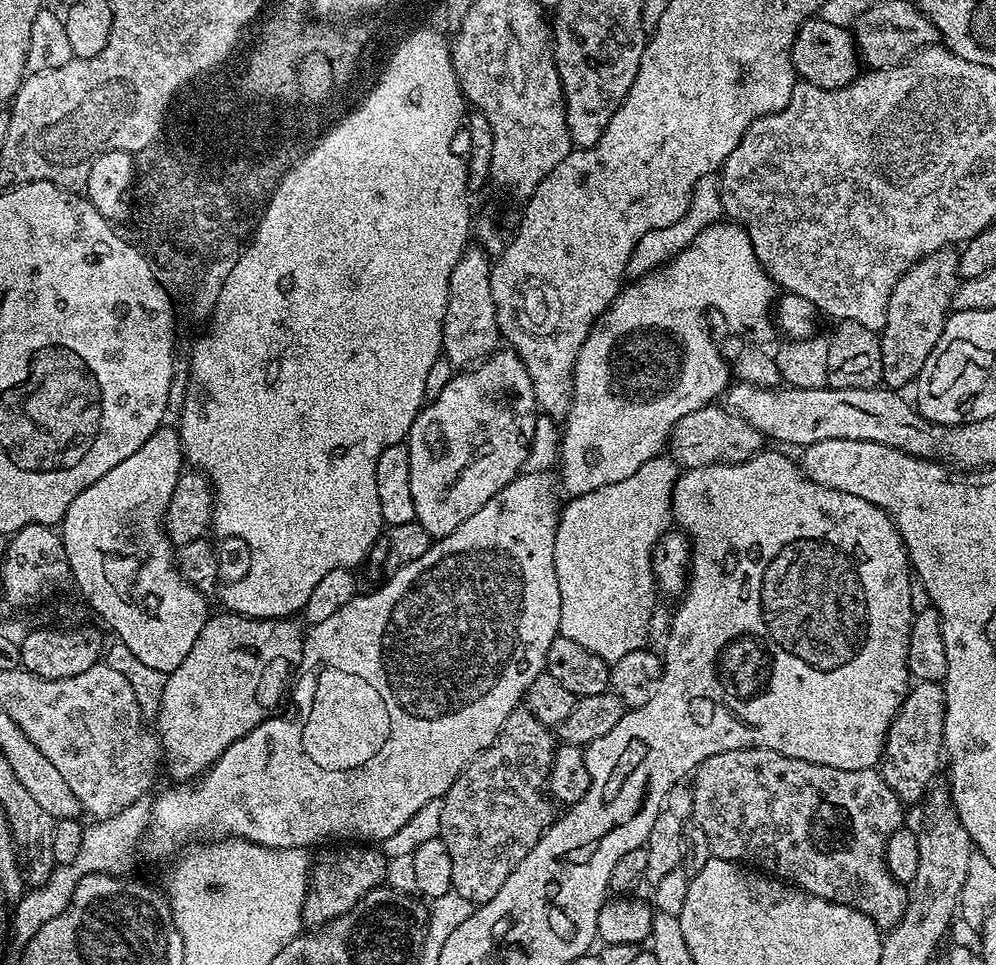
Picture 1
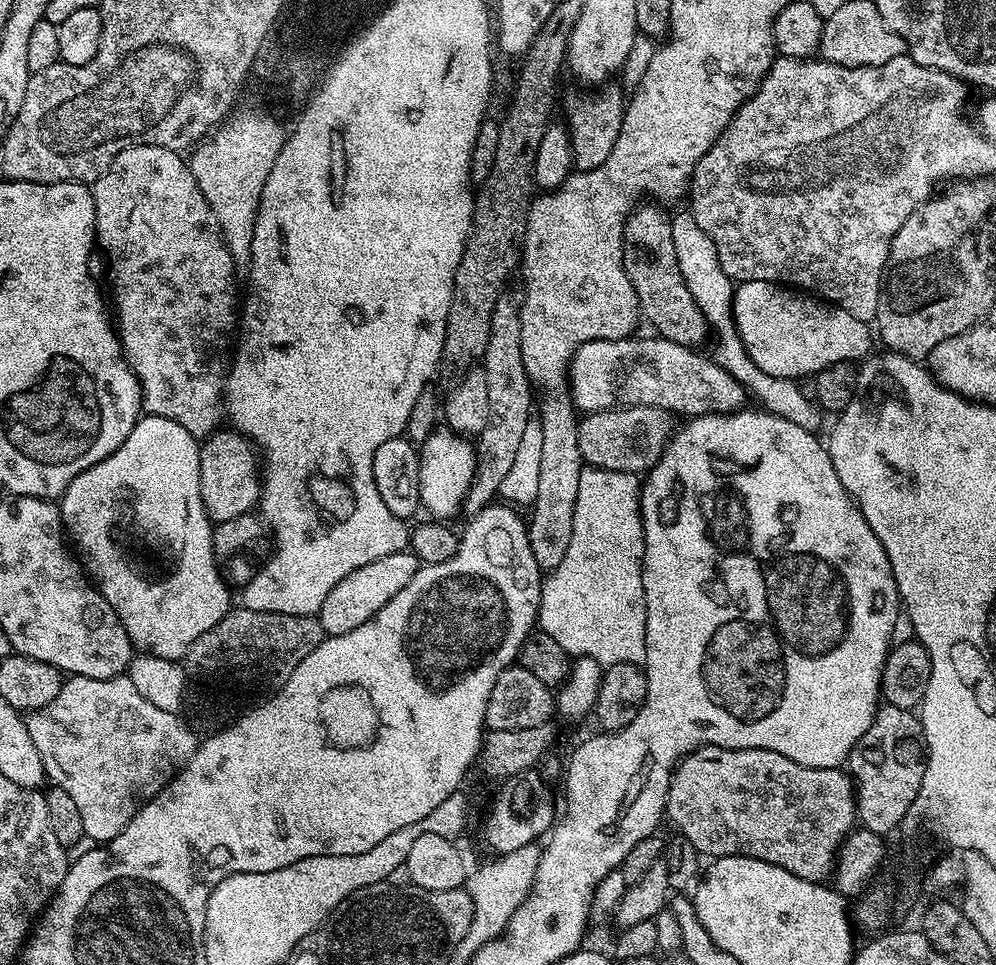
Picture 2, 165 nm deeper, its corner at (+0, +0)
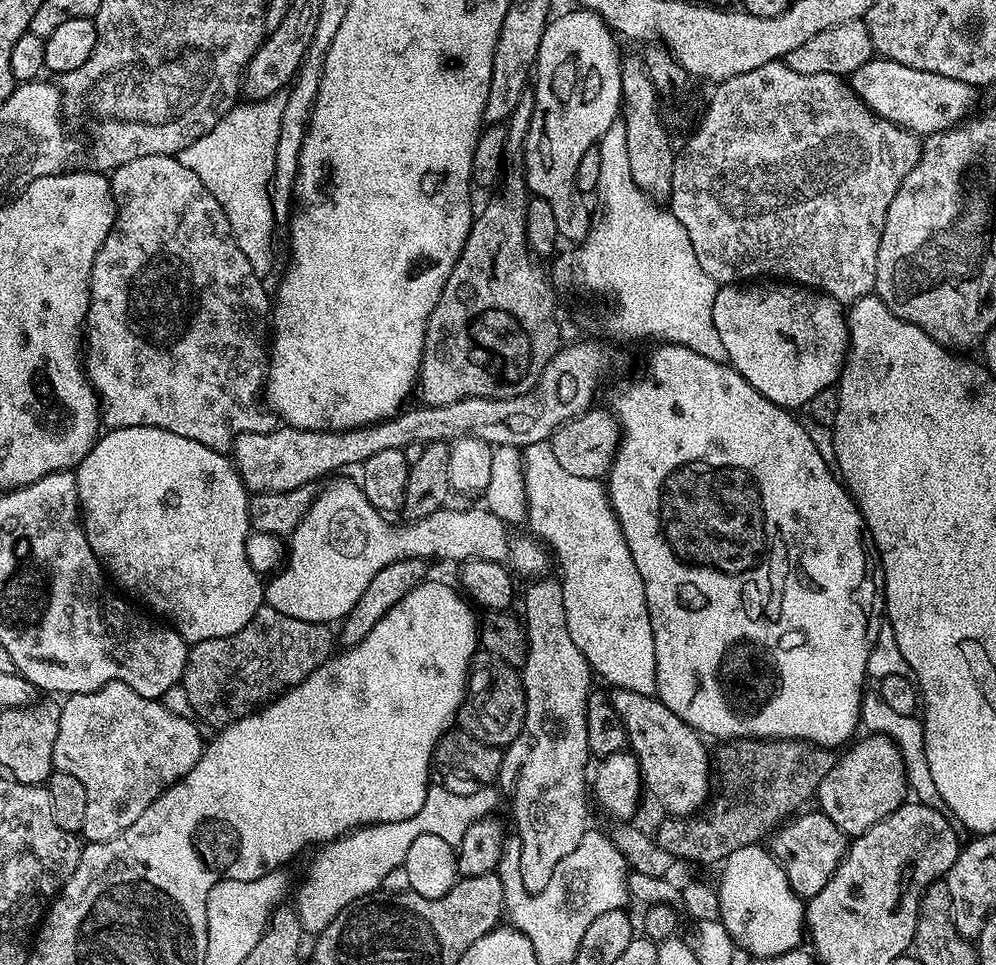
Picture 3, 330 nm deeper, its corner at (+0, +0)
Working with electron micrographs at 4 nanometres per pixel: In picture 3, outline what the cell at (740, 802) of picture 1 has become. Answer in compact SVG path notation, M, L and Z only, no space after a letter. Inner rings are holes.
M615 689L610 699L614 710L618 710L618 718L622 718L624 729L628 735L628 748L635 756L640 767L640 778L643 787L665 808L672 818L687 818L697 815L707 805L714 792L714 764L710 759L710 748L703 744L701 733L691 728L674 710L670 710L656 696L634 694L634 690Z

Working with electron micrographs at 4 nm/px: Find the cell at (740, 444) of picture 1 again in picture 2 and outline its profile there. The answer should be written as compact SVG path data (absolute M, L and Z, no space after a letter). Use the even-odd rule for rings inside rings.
M620 406L607 412L590 412L579 421L578 446L589 468L611 472L647 473L662 458L678 420L673 413L658 406Z

